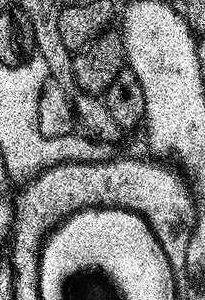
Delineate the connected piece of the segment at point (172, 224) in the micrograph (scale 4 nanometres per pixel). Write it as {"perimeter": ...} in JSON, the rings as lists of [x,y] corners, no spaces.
{"perimeter":[[[103,160],[94,164],[58,164],[46,168],[26,185],[17,206],[17,228],[23,234],[39,234],[49,230],[49,218],[57,216],[65,206],[83,200],[86,208],[124,208],[144,216],[153,234],[165,250],[165,258],[173,266],[185,260],[185,236],[179,233],[179,200],[188,199],[189,188],[178,171],[170,172],[147,160]]]}

